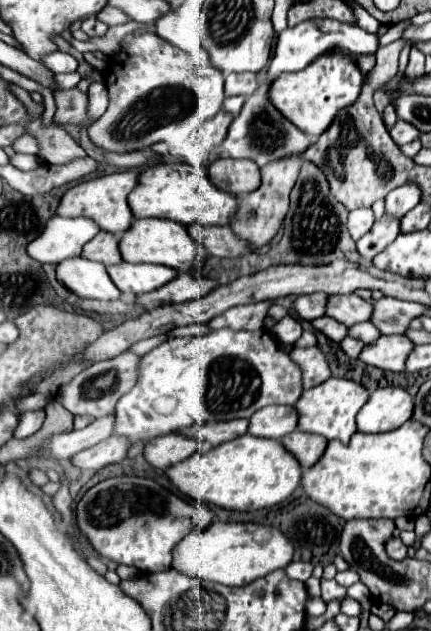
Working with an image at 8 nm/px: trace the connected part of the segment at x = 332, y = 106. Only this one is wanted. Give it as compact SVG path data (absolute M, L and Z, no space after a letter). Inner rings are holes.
M321 55L307 69L299 73L283 73L273 83L269 99L293 125L297 125L315 141L325 129L329 129L333 117L341 109L357 101L361 85L363 85L363 73L357 71L351 59L345 59L343 55Z

